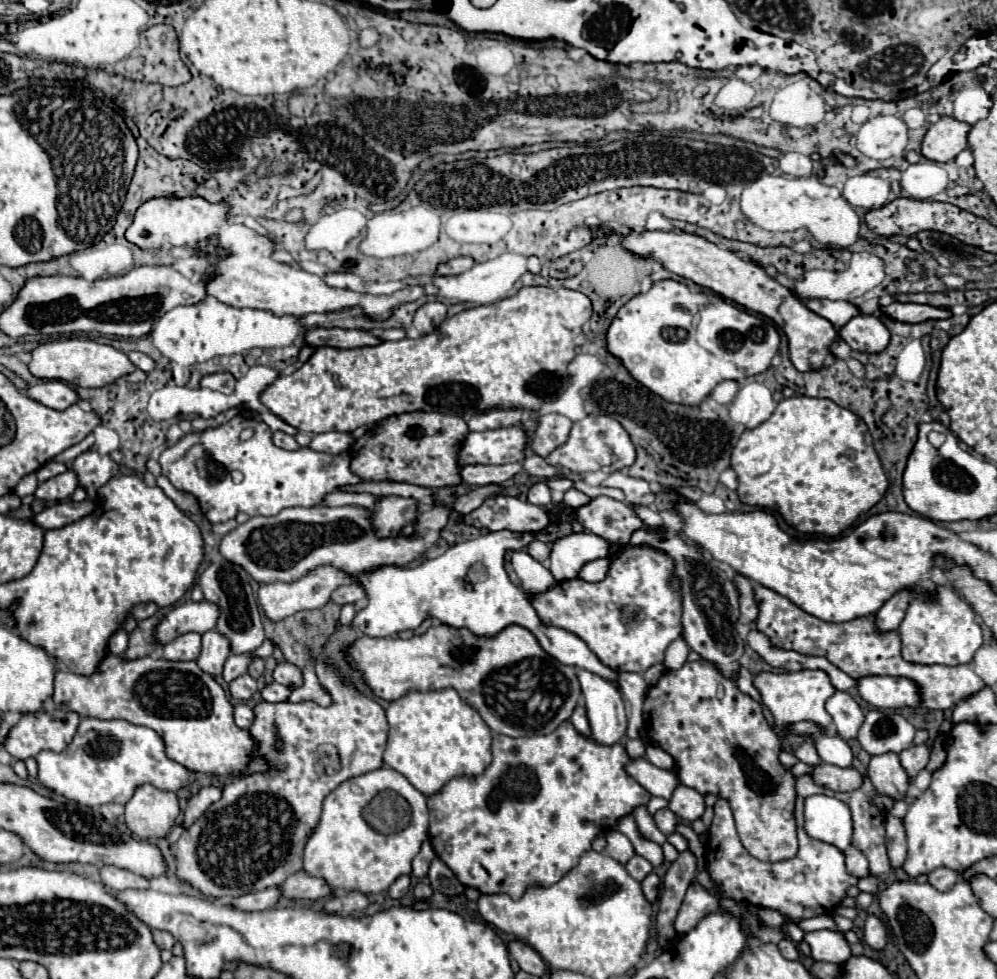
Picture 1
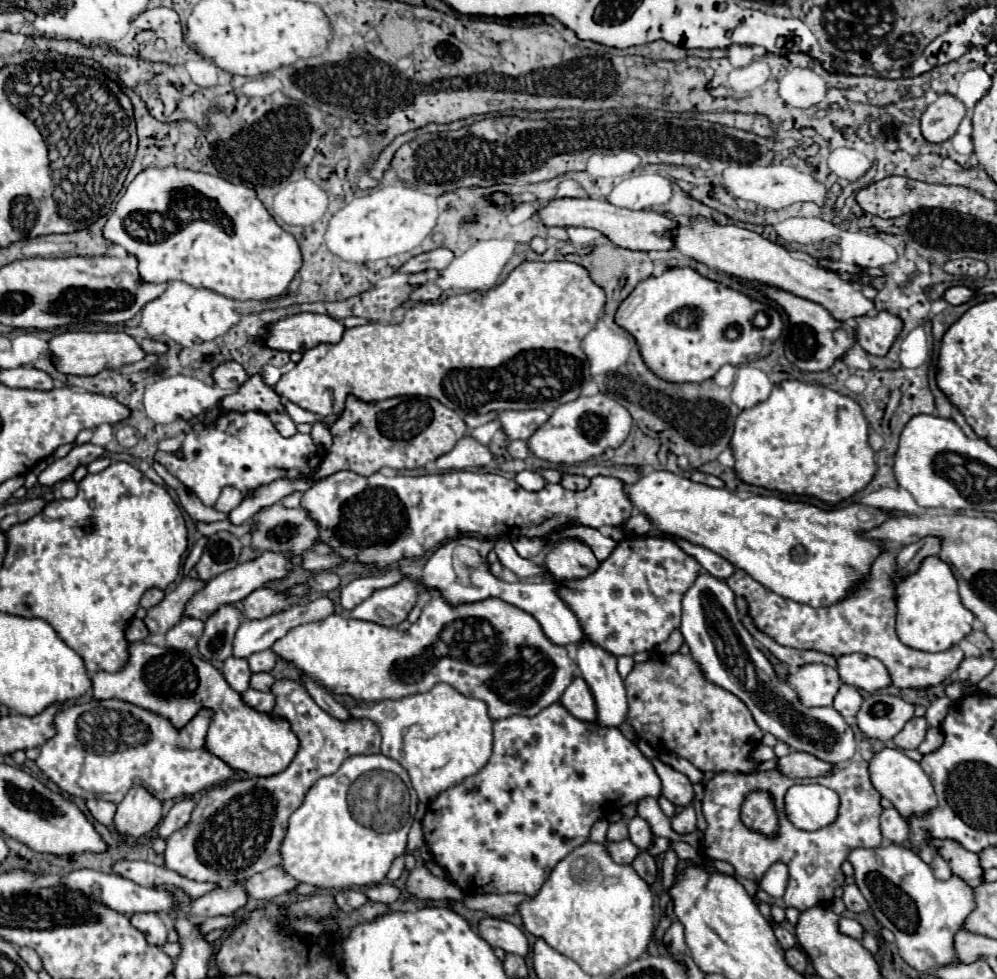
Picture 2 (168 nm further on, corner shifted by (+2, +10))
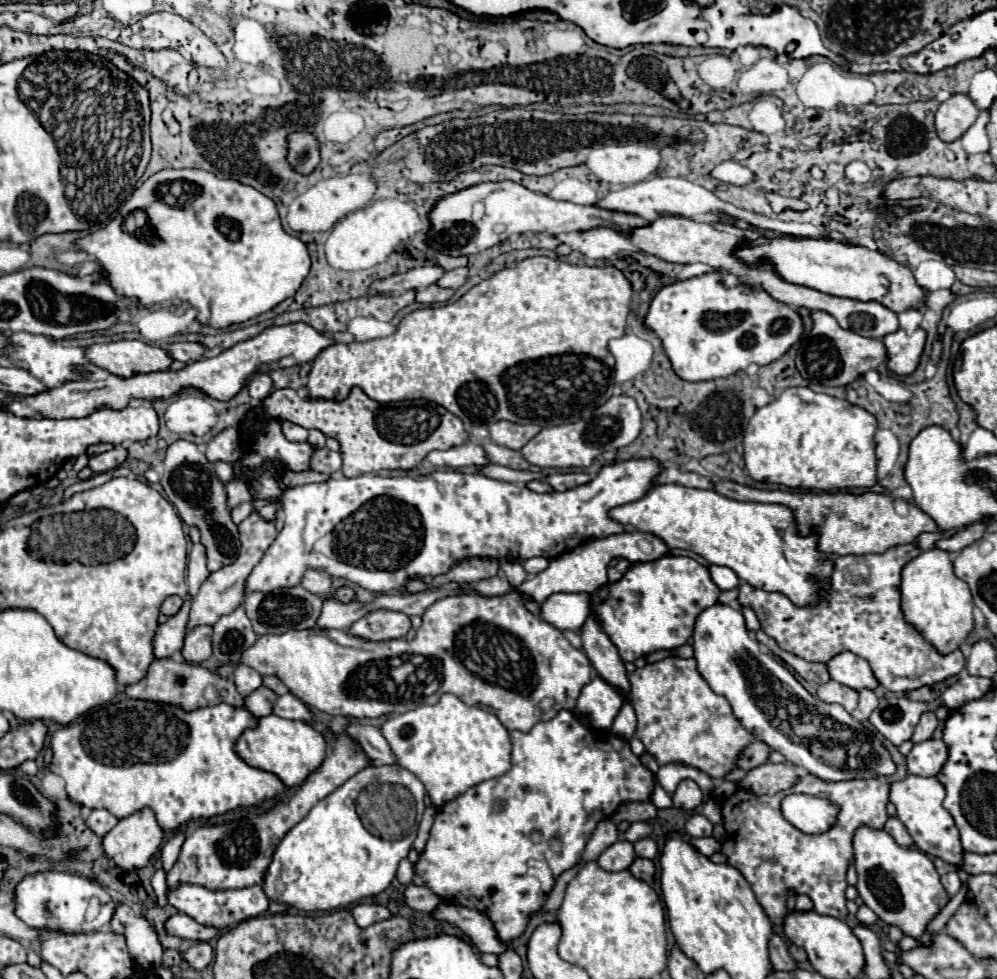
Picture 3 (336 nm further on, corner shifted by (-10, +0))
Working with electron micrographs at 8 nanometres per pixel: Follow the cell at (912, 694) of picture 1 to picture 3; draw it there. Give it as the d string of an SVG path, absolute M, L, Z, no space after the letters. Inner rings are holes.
M842 652L836 658L832 658L828 662L828 672L830 672L832 680L836 680L844 686L850 686L858 692L862 688L876 690L880 686L880 682L876 680L870 664L864 658L852 654L852 652Z

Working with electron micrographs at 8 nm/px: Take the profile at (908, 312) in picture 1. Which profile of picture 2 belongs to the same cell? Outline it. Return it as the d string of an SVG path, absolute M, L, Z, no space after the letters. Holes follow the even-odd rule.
M954 286L954 288L948 288L946 294L944 294L944 300L948 300L950 304L964 304L968 302L970 298L974 298L976 290L972 288L966 288L966 286Z

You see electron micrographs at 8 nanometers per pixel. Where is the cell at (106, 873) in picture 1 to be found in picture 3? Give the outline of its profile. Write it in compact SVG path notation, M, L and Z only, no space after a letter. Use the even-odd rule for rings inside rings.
M180 884L178 888L168 890L168 904L174 906L178 912L192 916L200 924L208 924L208 926L216 926L216 928L224 930L224 928L232 928L248 918L260 916L262 912L268 910L270 900L268 900L268 896L264 896L264 888L260 888L260 886L238 888L238 890L216 890L214 892L204 886L196 886L196 884Z

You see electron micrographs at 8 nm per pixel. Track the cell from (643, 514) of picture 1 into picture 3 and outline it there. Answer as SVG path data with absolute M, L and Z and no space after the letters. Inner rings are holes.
M710 566L710 576L712 580L718 584L720 590L732 590L740 584L736 572L732 572L732 568L726 568L726 566Z

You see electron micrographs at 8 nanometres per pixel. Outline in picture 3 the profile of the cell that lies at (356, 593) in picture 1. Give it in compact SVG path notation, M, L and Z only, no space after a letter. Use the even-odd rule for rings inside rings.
M308 570L308 572L304 574L304 578L302 578L302 586L304 586L308 592L320 596L322 600L326 600L326 598L334 592L332 580L328 578L328 572L322 572L322 570Z

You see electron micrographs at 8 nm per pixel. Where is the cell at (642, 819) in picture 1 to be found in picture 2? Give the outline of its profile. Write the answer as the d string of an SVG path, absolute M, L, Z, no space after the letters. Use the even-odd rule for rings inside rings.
M634 816L628 822L628 830L630 830L630 842L638 848L638 850L646 850L652 842L652 830L648 826L648 822L644 822L640 816Z

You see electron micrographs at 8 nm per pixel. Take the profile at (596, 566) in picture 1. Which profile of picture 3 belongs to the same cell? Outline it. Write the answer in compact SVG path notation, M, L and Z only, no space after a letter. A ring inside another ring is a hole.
M624 532L624 534L618 534L618 536L590 540L588 544L580 544L580 548L574 548L572 552L564 552L564 556L550 560L550 566L540 574L528 576L524 580L524 584L520 584L518 592L522 592L522 596L536 600L538 604L544 602L550 594L556 594L556 592L592 594L608 582L606 570L608 570L612 558L628 558L630 563L650 562L650 560L664 556L666 552L668 552L668 546L658 536L646 534L646 532Z

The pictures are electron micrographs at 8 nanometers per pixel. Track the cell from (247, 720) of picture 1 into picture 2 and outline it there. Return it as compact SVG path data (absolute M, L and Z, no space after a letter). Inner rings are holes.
M252 688L242 692L242 698L244 698L244 702L248 706L252 706L252 708L256 708L260 712L272 712L274 702L276 702L272 692L260 692L260 690L252 690Z

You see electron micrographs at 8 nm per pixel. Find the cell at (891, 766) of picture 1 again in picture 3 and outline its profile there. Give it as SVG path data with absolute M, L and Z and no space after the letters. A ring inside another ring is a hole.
M908 774L900 782L890 784L890 802L898 810L898 820L908 828L914 844L928 856L940 856L944 862L962 868L964 866L964 848L960 842L960 832L952 820L952 814L942 806L944 786L936 776L912 776Z

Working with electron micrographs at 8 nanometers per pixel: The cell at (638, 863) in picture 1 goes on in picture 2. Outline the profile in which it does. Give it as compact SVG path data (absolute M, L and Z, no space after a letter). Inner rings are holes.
M630 840L606 842L604 846L606 846L608 854L612 856L612 860L618 864L632 864L632 860L638 856L638 850L636 850L636 846L632 846Z

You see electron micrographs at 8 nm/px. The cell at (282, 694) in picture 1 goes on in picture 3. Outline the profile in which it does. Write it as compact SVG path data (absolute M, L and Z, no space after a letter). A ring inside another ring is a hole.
M260 686L246 698L246 710L252 712L254 716L268 716L272 712L272 704L276 702L276 698L278 696L270 688Z

